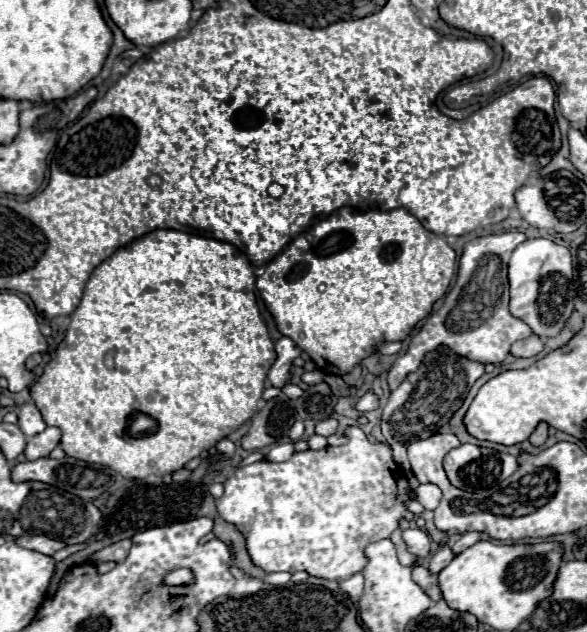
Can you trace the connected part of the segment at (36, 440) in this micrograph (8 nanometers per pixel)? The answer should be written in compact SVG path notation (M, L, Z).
M48 426L44 432L28 438L28 446L24 450L24 456L28 460L44 458L44 456L48 456L60 444L60 438L62 438L62 432L56 430L54 426Z

